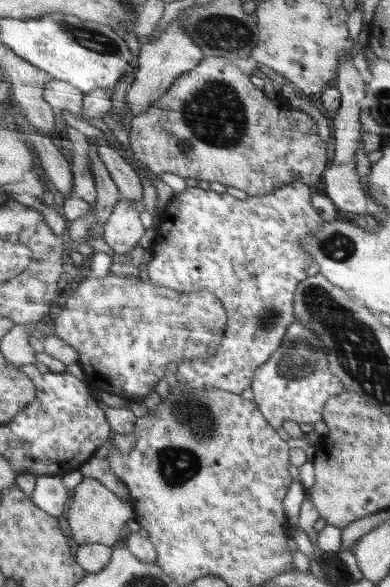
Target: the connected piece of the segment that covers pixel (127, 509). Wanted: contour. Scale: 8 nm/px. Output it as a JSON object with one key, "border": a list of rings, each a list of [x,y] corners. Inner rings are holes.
{"border":[[[84,476],[72,491],[68,523],[72,531],[72,539],[78,545],[101,543],[112,547],[122,541],[122,527],[136,517],[134,508],[124,500],[120,500],[110,489],[100,484],[95,478]]]}

